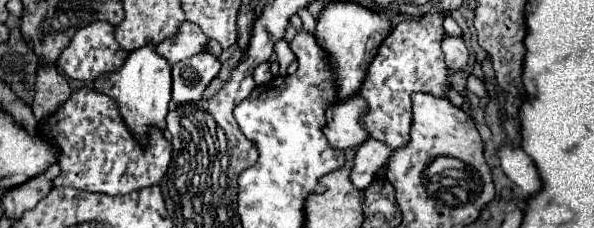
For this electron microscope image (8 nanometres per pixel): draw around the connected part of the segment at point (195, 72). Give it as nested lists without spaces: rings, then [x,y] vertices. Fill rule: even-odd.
[[[202,51],[172,67],[172,101],[190,103],[202,97],[206,85],[218,75],[220,61],[208,51]]]

